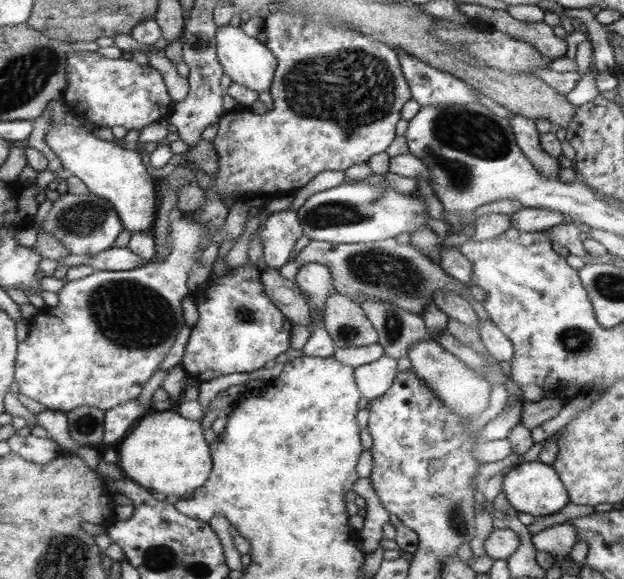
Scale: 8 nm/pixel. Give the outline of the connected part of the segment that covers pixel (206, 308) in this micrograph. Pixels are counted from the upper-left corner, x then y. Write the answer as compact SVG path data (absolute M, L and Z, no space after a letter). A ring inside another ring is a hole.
M250 261L243 265L228 269L223 275L206 284L193 295L193 302L197 306L197 324L190 327L189 336L184 346L180 365L187 376L196 382L217 379L219 376L242 374L257 370L273 361L278 354L289 348L289 330L291 321L269 300L260 281L261 271Z

